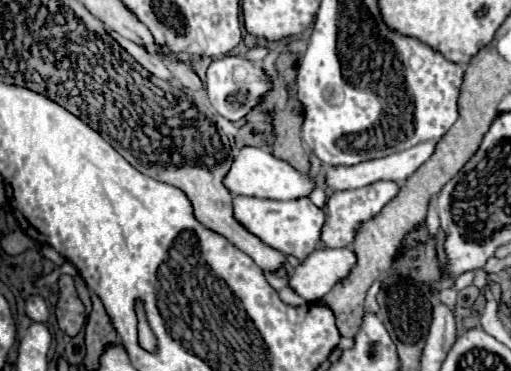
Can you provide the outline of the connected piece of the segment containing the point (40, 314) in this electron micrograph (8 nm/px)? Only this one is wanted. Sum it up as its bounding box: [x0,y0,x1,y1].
[25,294,49,322]

